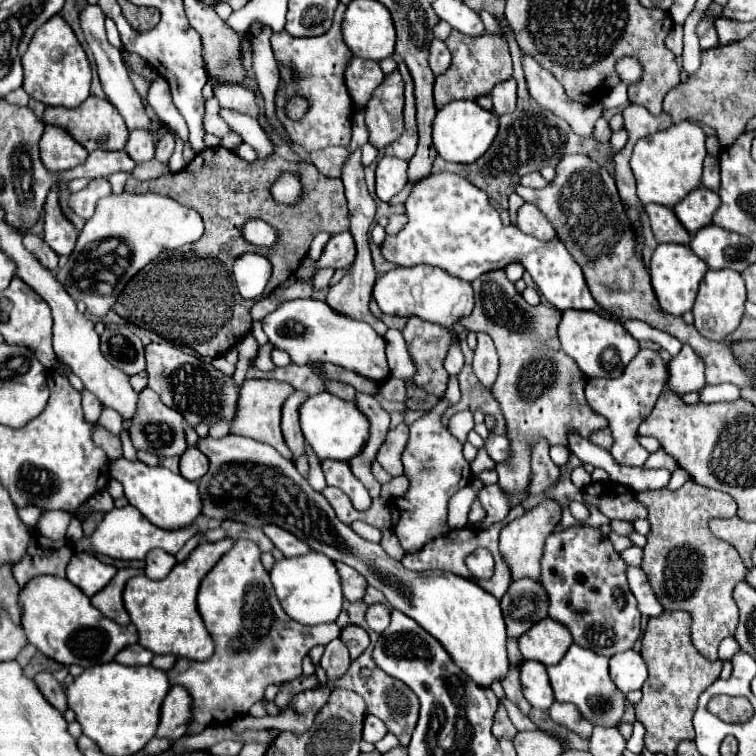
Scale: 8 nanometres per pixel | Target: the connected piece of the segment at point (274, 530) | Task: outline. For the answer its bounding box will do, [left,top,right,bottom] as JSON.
[263,525,309,557]

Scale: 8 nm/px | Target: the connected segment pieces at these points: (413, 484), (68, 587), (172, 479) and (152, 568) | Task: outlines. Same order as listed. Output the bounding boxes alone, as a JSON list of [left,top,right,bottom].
[[389,399,471,553],[19,575,139,667],[111,457,203,531],[145,549,175,579]]

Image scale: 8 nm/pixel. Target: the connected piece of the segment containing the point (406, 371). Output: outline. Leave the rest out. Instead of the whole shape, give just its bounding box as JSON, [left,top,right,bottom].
[385,329,416,381]

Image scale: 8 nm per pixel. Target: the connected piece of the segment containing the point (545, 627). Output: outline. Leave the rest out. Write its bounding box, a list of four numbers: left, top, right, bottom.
[519,619,573,665]

